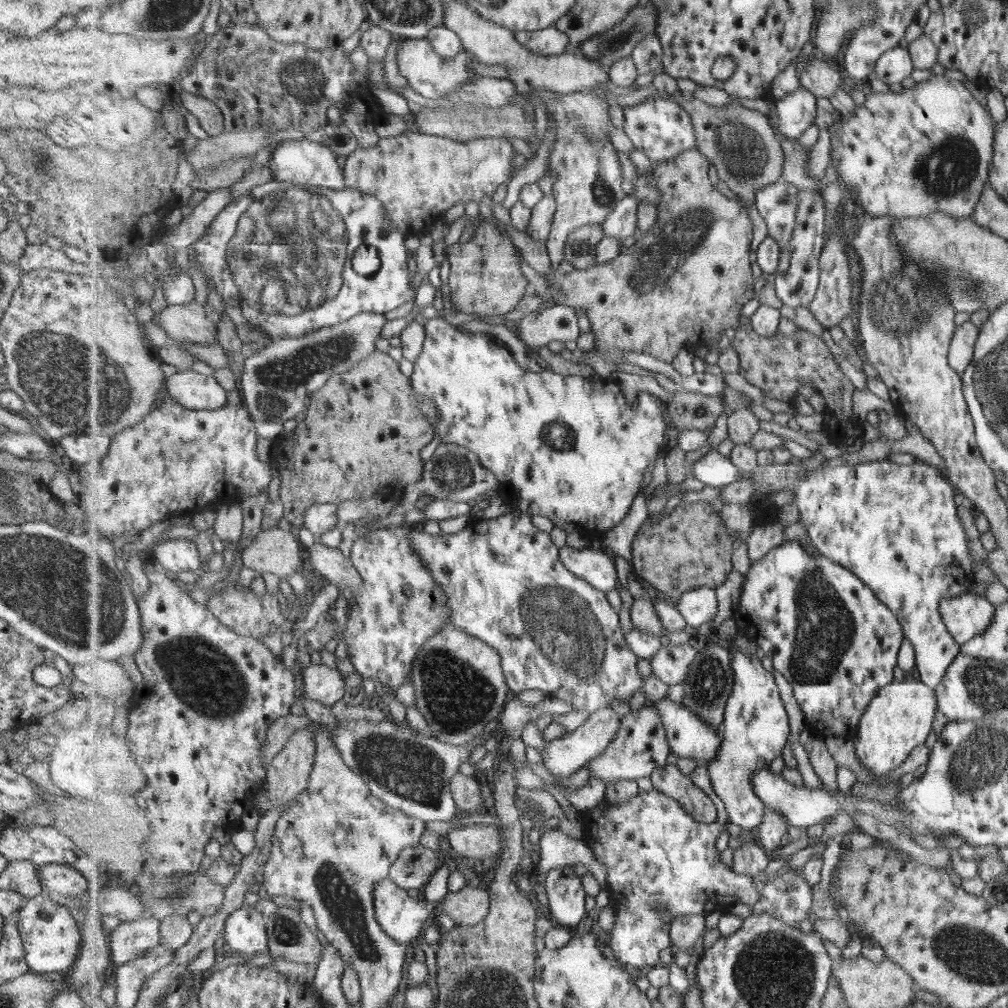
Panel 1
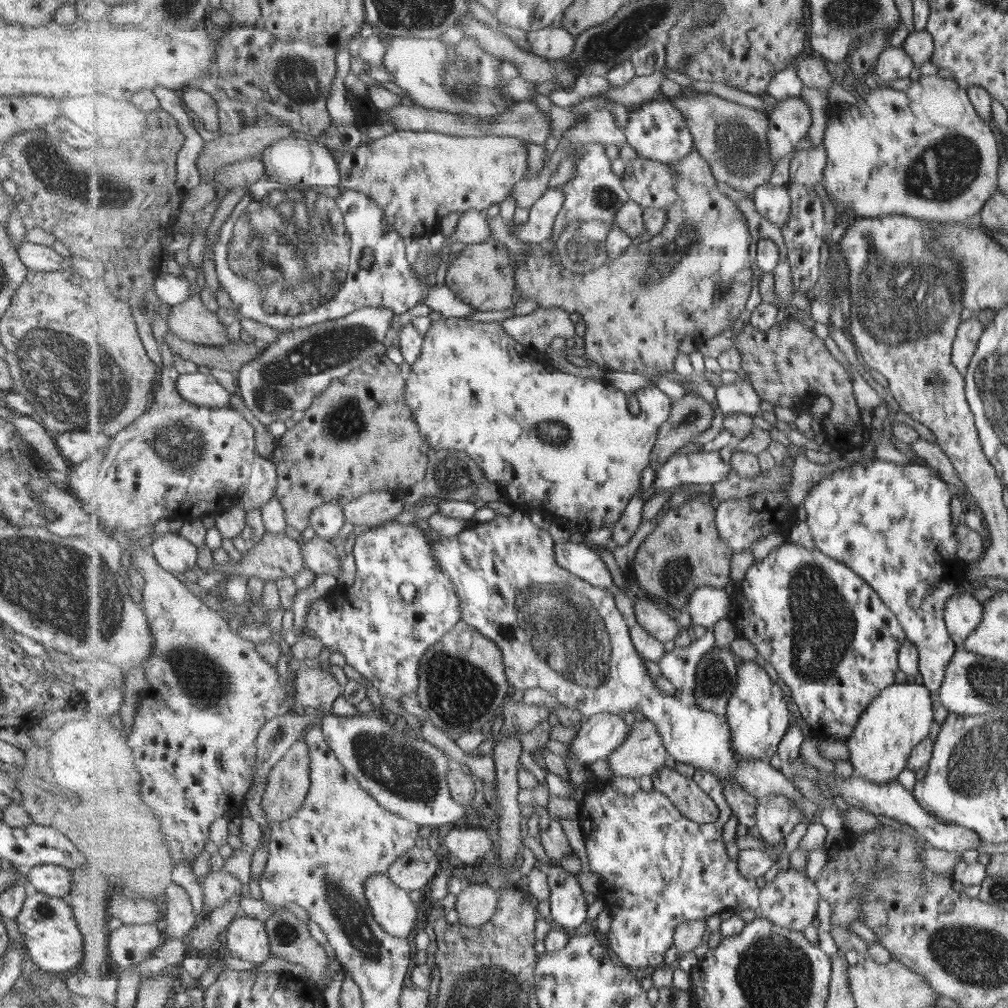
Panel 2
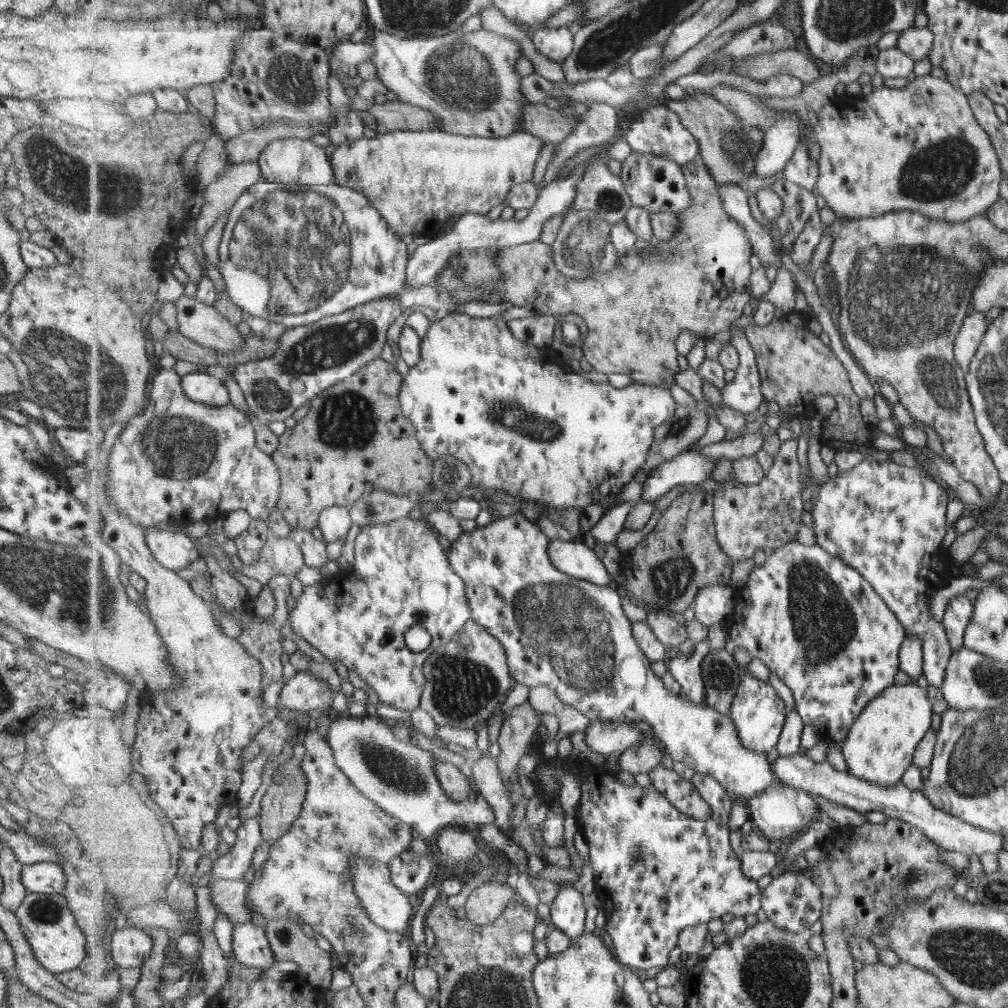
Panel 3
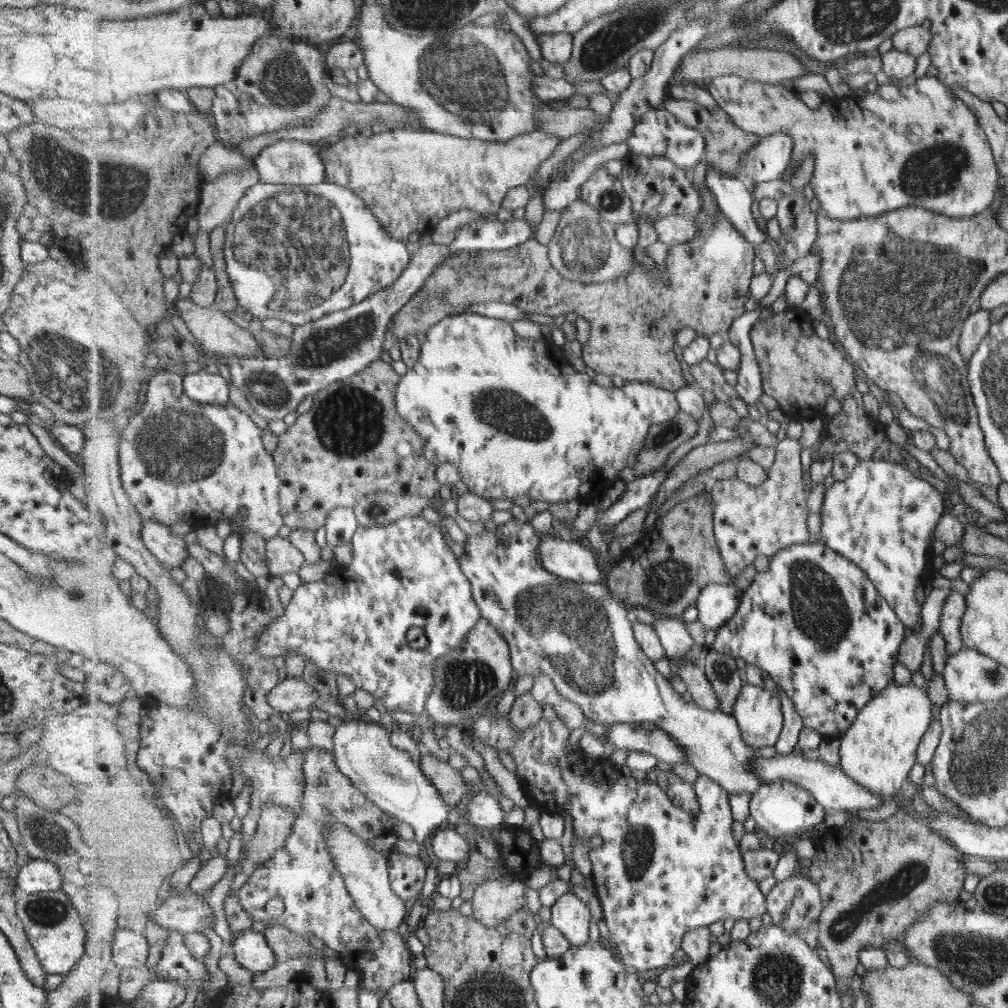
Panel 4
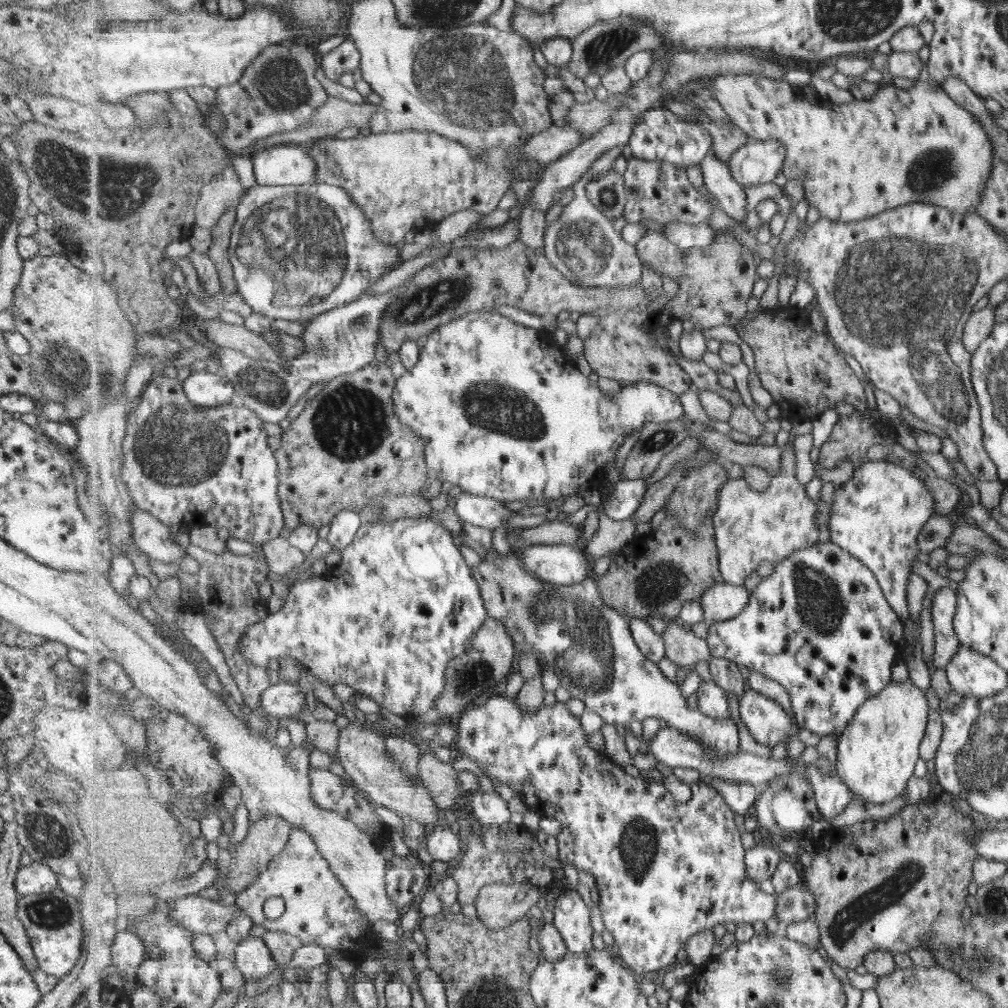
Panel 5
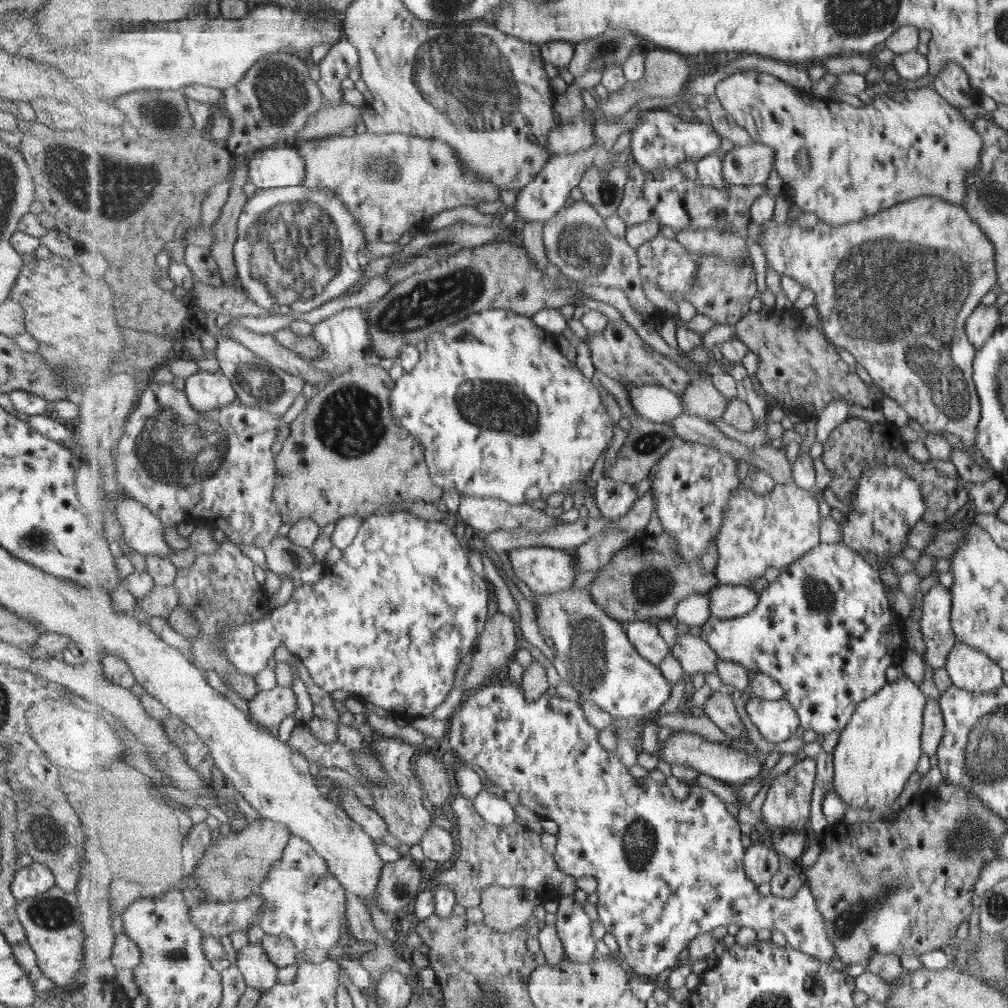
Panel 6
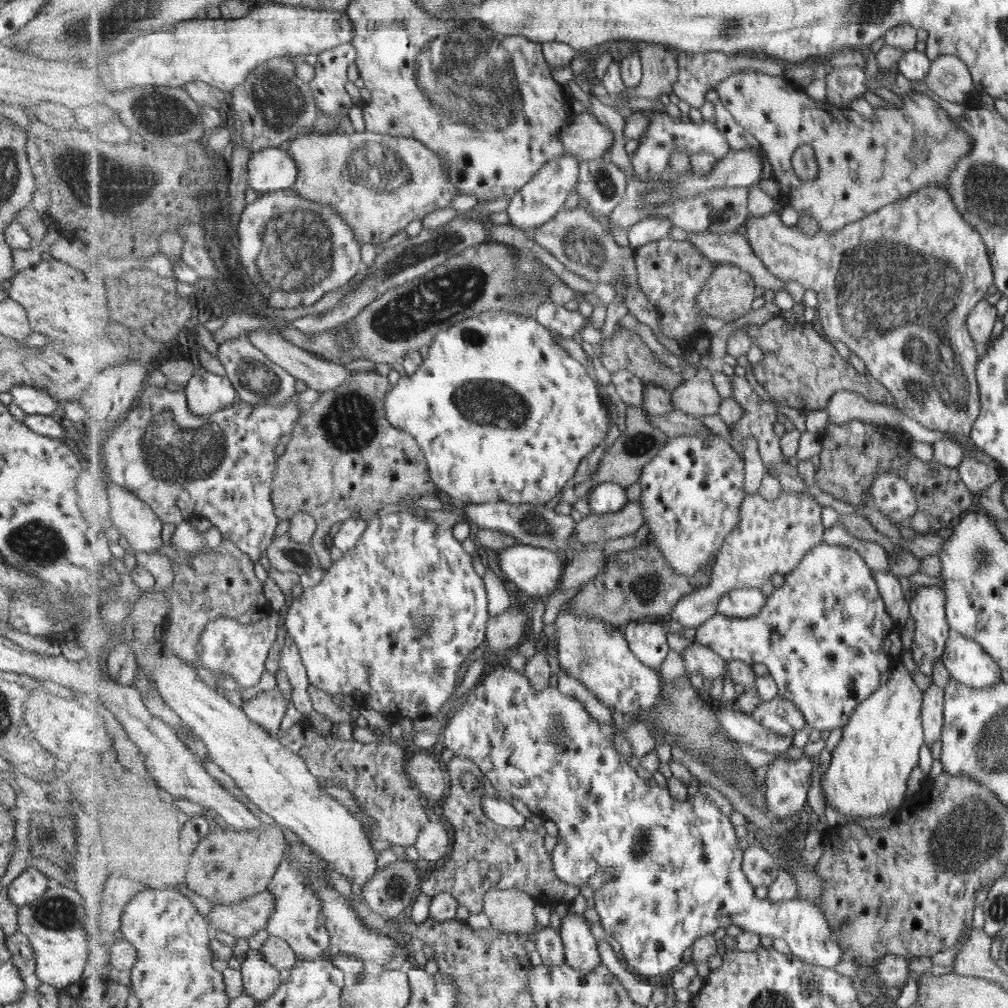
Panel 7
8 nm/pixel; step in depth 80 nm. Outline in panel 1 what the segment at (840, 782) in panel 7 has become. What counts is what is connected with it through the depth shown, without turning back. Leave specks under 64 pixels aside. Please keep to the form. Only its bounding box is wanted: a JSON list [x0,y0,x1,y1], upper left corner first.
[854,678,936,776]

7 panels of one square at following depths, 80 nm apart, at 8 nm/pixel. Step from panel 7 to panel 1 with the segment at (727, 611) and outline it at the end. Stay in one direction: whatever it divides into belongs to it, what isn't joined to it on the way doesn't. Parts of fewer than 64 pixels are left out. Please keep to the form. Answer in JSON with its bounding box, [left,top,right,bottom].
[677,587,720,628]

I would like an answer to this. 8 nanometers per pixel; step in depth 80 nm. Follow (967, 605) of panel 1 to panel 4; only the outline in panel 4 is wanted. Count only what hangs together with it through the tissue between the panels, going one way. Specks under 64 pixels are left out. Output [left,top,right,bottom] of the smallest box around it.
[938,591,964,656]

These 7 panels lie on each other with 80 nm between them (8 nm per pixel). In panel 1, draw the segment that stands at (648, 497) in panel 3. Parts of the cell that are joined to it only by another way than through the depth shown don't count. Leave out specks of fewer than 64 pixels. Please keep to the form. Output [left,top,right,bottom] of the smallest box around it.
[685,450,975,688]

